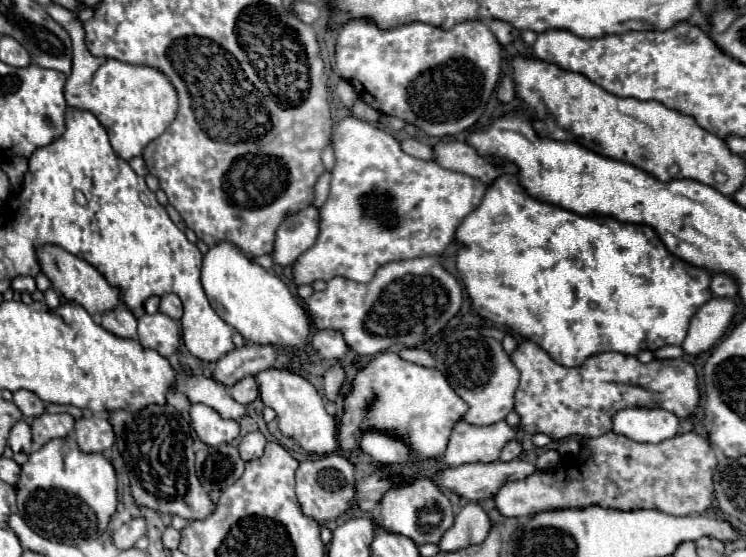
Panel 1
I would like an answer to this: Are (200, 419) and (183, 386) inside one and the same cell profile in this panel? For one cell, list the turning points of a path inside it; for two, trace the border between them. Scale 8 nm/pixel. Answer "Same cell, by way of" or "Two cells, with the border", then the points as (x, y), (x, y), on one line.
Two cells, with the border (192, 405), (198, 403), (206, 404), (207, 406), (213, 408), (213, 410), (219, 412), (219, 414), (223, 416), (223, 418), (239, 421)

